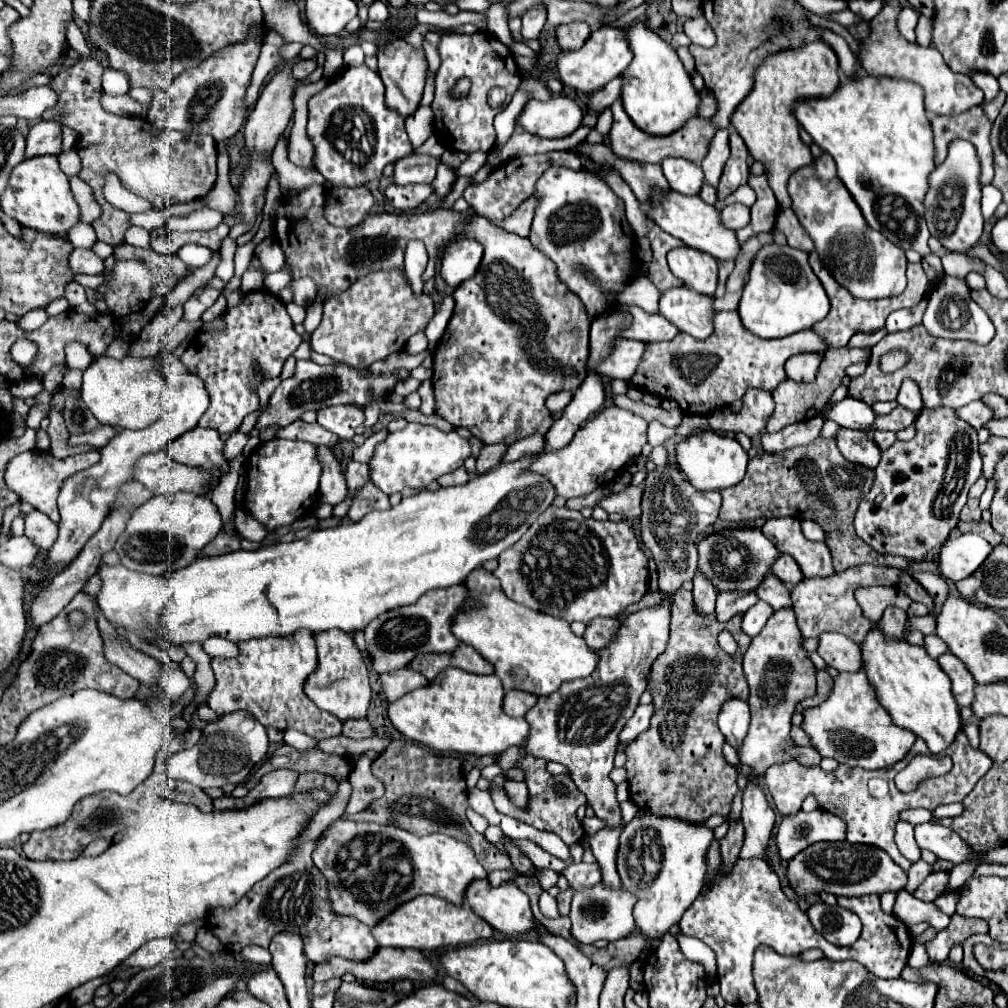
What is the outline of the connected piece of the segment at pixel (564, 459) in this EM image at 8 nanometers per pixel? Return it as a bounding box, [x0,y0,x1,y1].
[529,406,647,500]

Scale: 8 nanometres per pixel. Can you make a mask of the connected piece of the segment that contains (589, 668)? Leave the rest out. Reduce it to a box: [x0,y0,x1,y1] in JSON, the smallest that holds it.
[453,568,599,696]

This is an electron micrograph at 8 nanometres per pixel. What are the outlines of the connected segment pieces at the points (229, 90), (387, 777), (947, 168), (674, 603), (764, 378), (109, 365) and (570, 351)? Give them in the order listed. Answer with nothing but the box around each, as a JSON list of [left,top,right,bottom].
[[147,34,263,142],[341,740,515,872],[925,140,983,254],[619,588,751,822],[639,312,829,416],[81,358,165,430],[433,216,589,444]]

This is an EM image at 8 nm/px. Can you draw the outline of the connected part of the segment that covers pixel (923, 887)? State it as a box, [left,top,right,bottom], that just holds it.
[913,872,949,902]

